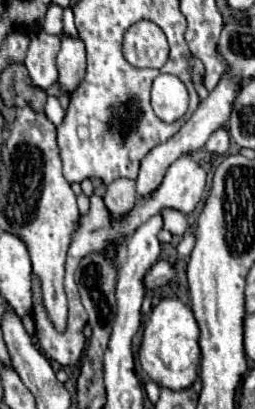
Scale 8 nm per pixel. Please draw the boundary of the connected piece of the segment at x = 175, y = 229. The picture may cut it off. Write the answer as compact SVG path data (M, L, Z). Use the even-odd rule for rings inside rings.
M163 209L163 221L165 221L165 229L167 231L171 231L173 235L177 235L177 237L181 237L183 233L185 233L185 229L187 229L187 219L185 219L185 215L183 213L179 213L179 211L175 211L175 209Z

